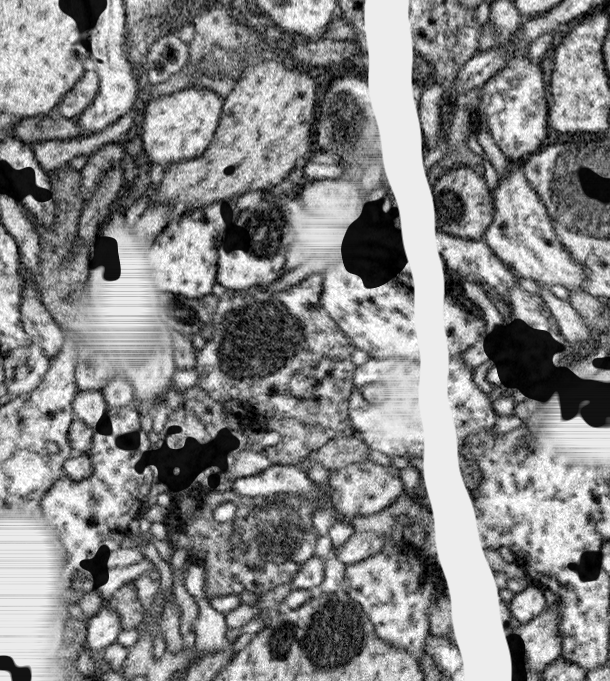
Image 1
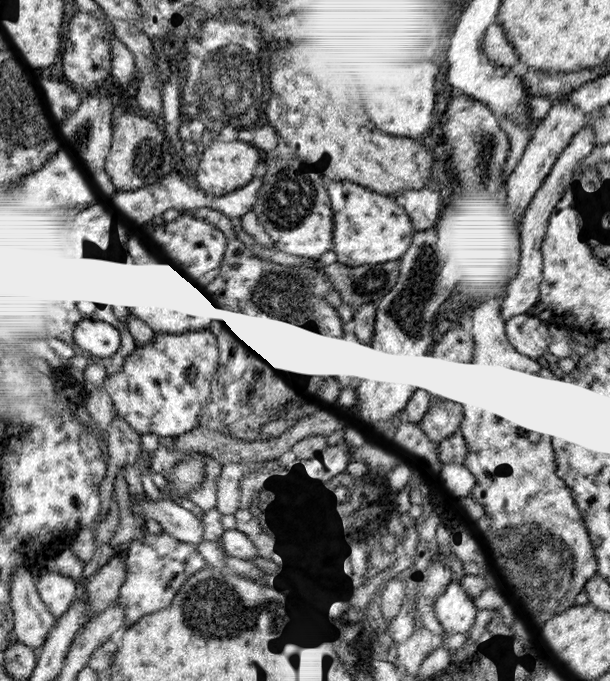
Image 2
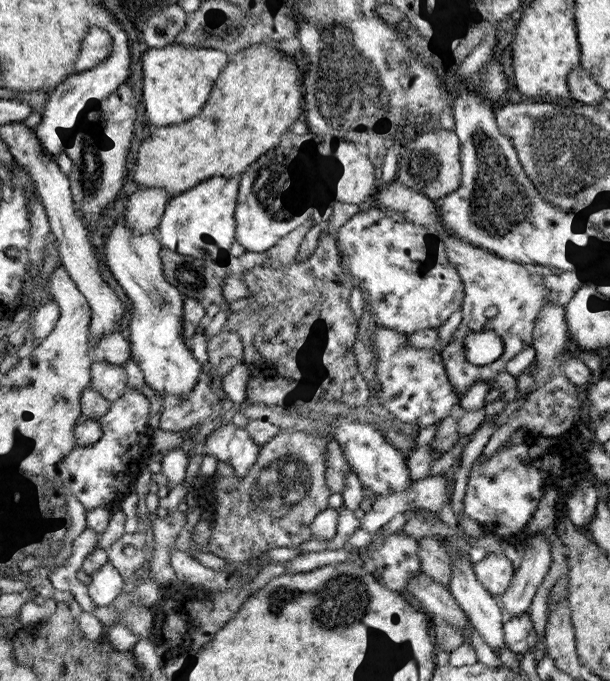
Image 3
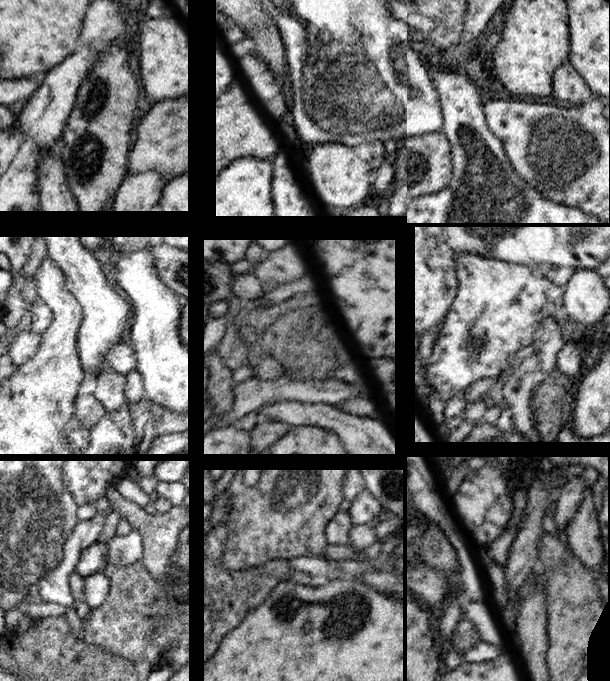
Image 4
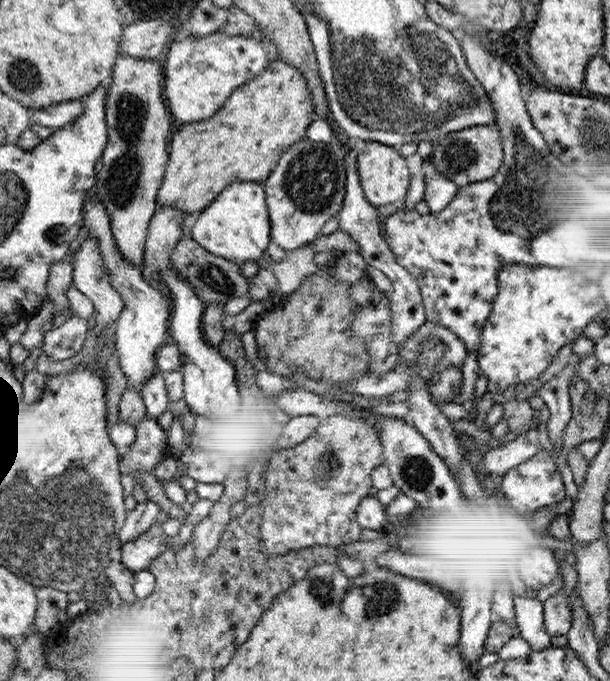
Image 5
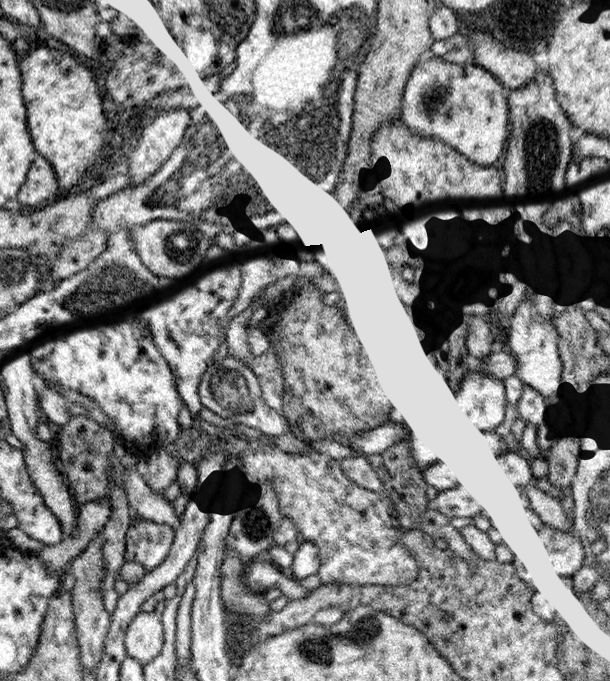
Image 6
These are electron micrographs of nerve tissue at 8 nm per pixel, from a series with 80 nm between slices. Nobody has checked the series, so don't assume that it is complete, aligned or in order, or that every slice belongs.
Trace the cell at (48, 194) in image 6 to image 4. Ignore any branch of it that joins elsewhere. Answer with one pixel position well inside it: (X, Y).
(568, 85)

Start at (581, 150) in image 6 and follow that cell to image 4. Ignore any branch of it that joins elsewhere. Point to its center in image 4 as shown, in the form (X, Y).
(4, 92)

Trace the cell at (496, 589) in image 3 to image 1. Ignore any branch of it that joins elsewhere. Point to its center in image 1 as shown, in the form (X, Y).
(531, 603)

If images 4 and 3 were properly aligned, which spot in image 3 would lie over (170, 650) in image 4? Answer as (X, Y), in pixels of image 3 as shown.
(177, 648)

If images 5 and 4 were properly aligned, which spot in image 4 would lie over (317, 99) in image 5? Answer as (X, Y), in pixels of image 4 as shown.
(278, 102)

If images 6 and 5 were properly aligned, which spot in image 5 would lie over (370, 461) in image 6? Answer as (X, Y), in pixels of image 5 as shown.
(290, 419)

